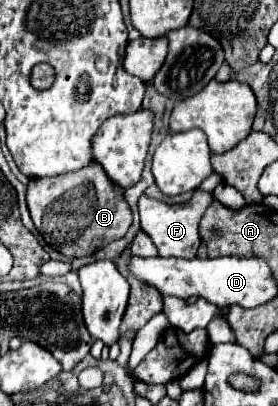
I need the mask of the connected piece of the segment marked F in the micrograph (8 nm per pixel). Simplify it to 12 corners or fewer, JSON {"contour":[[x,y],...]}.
{"contour":[[212,192],[184,204],[140,196],[142,230],[158,256],[196,258]]}

